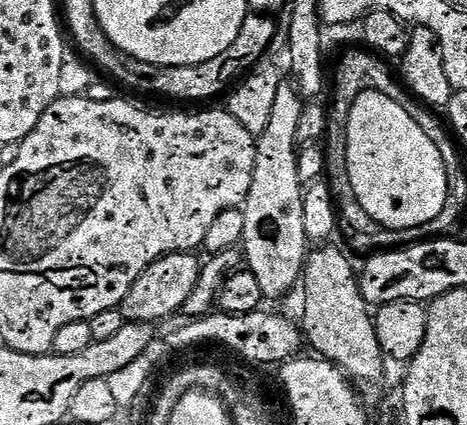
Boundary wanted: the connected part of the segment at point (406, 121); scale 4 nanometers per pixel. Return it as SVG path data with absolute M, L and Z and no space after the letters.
M363 93L354 103L354 107L348 116L348 174L350 175L352 190L358 199L358 203L362 203L362 207L366 207L366 215L370 215L370 219L374 219L380 225L381 230L384 231L388 231L388 229L403 231L414 227L422 227L444 212L444 205L449 199L448 168L444 165L444 157L440 154L440 146L434 143L434 139L430 139L430 135L426 135L426 131L422 131L422 127L418 127L418 123L414 123L414 119L408 114L407 108L400 104L401 102L395 97L387 97L381 93Z

